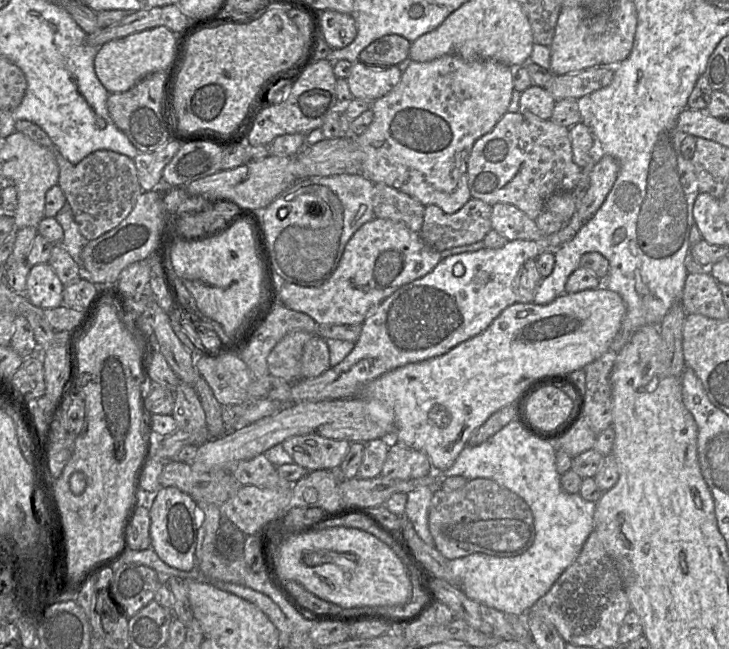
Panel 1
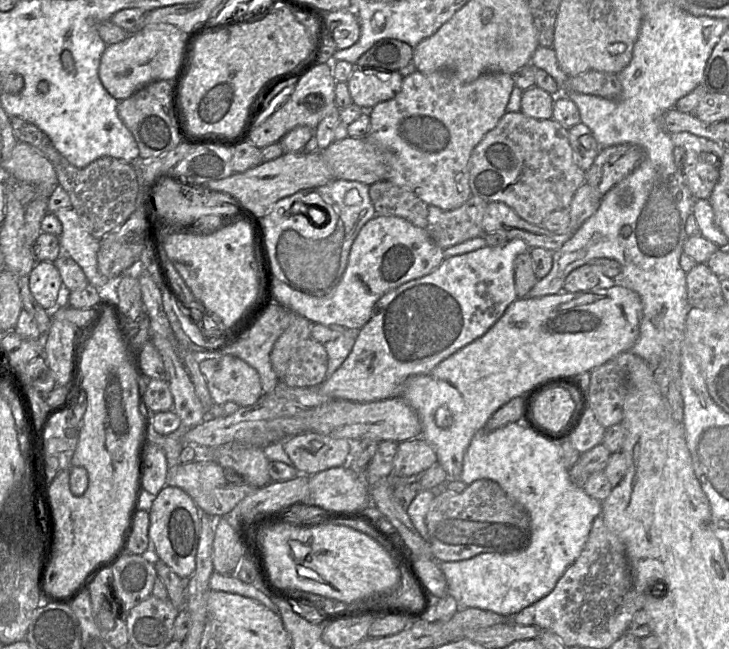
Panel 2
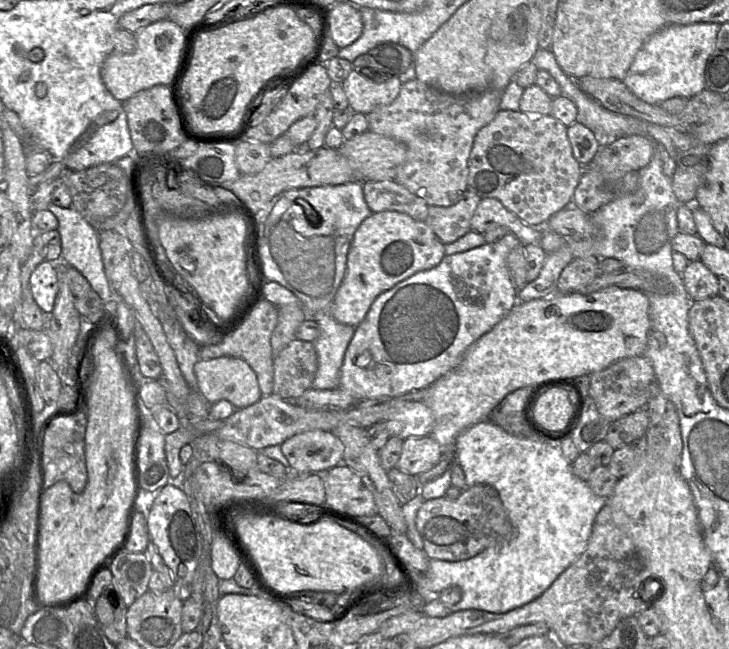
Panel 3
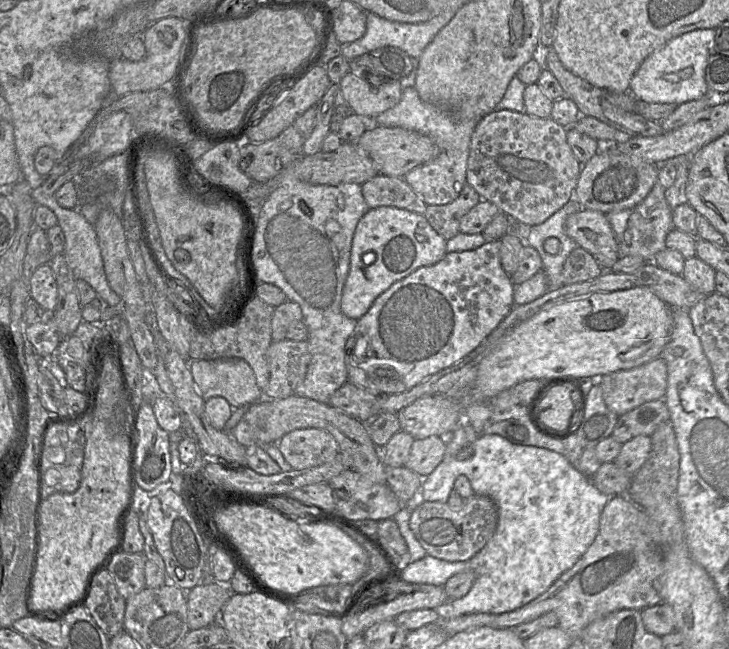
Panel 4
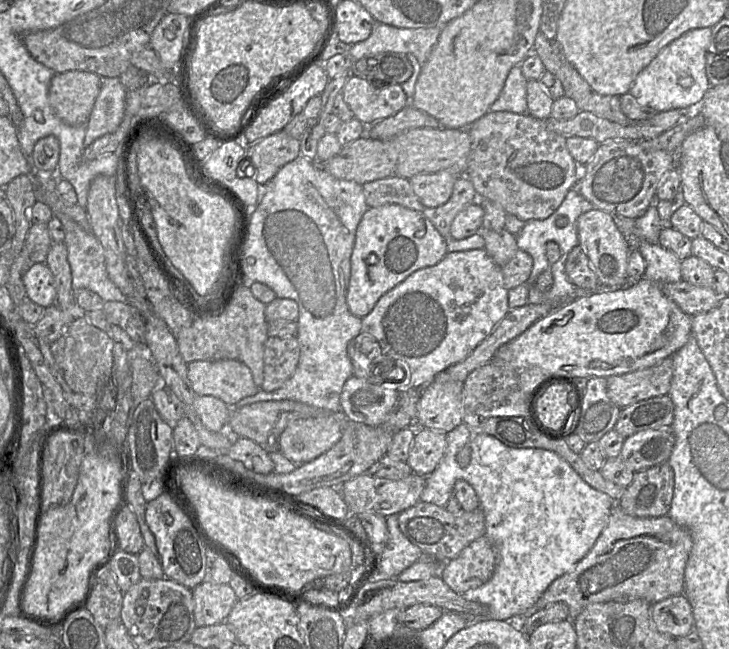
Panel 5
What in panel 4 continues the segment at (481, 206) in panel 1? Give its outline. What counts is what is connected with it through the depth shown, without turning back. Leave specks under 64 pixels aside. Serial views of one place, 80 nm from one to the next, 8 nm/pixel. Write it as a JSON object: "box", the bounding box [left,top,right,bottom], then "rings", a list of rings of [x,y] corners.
{"box":[424,183,479,241],"rings":[[[466,183],[454,201],[446,205],[427,206],[424,216],[432,228],[448,241],[460,233],[461,218],[479,202],[479,194]]]}

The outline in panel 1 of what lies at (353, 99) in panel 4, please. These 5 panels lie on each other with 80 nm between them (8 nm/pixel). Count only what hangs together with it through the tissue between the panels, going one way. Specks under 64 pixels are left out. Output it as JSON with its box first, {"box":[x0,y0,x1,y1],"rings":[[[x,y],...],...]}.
{"box":[347,60,401,101],"rings":[[[358,60],[353,63],[347,82],[354,98],[375,101],[389,93],[399,83],[401,76],[398,65],[374,71]]]}

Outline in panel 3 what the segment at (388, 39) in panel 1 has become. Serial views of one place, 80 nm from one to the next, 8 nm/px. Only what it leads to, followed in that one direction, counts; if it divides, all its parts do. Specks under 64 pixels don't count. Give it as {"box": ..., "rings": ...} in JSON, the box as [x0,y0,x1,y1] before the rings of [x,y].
{"box":[352,42,413,77],"rings":[[[384,42],[358,56],[352,62],[352,69],[361,72],[363,68],[371,68],[398,77],[412,63],[413,53],[409,49],[397,43]]]}

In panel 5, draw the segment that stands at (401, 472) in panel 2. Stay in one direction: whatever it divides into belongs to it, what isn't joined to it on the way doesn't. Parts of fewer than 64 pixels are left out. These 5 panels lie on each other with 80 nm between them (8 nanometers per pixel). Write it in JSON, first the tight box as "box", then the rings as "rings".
{"box":[406,428,446,476],"rings":[[[416,428],[406,461],[414,473],[428,476],[435,470],[445,453],[446,433],[431,428]]]}

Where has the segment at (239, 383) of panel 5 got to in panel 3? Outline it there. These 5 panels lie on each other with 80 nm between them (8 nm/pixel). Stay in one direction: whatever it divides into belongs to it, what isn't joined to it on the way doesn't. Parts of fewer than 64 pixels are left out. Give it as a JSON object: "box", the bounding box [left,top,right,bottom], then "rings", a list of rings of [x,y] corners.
{"box":[194,357,263,408],"rings":[[[239,357],[199,360],[194,365],[198,391],[211,404],[225,399],[235,408],[257,402],[263,395],[256,373]]]}

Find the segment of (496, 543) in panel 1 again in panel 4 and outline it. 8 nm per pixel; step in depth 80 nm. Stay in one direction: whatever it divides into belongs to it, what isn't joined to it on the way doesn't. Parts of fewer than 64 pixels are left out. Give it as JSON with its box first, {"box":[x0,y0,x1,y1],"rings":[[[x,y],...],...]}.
{"box":[409,494,497,561],"rings":[[[473,494],[464,499],[464,505],[458,511],[439,501],[425,501],[419,504],[411,513],[409,527],[427,554],[447,561],[463,561],[474,556],[486,545],[496,530],[497,522],[497,503],[488,495]]]}

